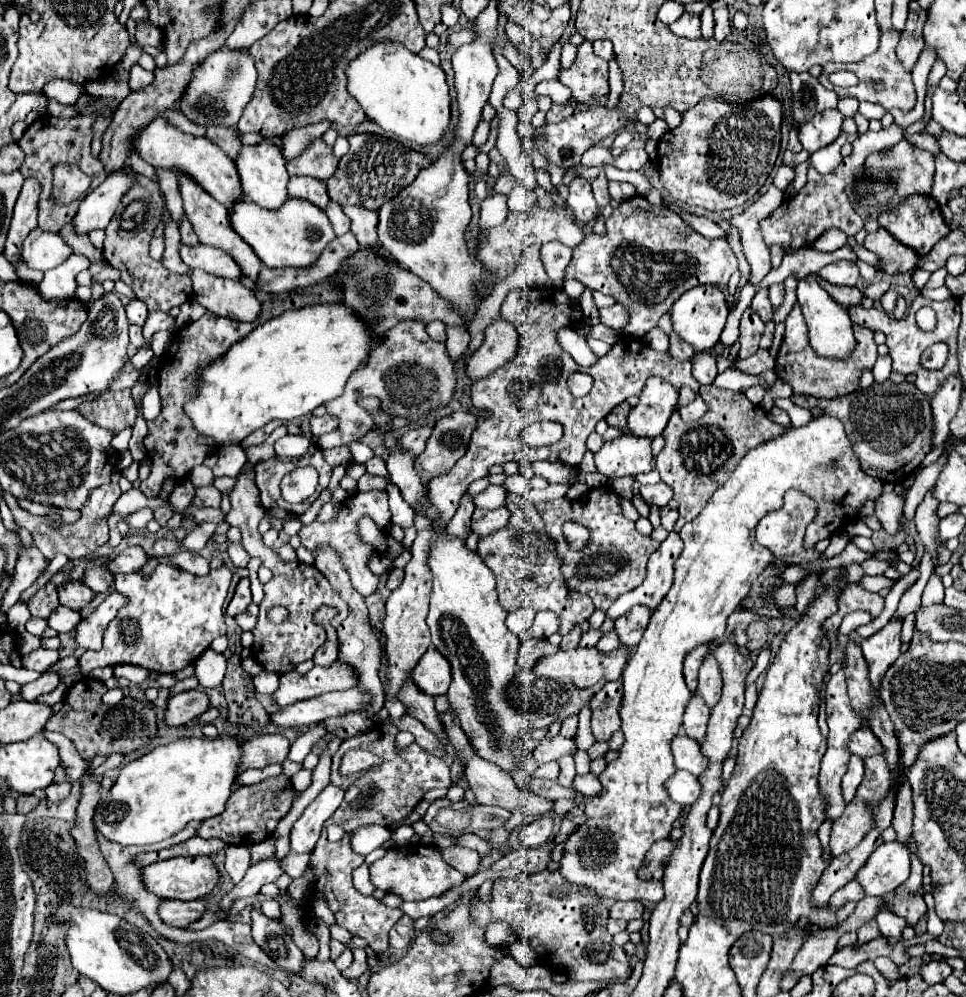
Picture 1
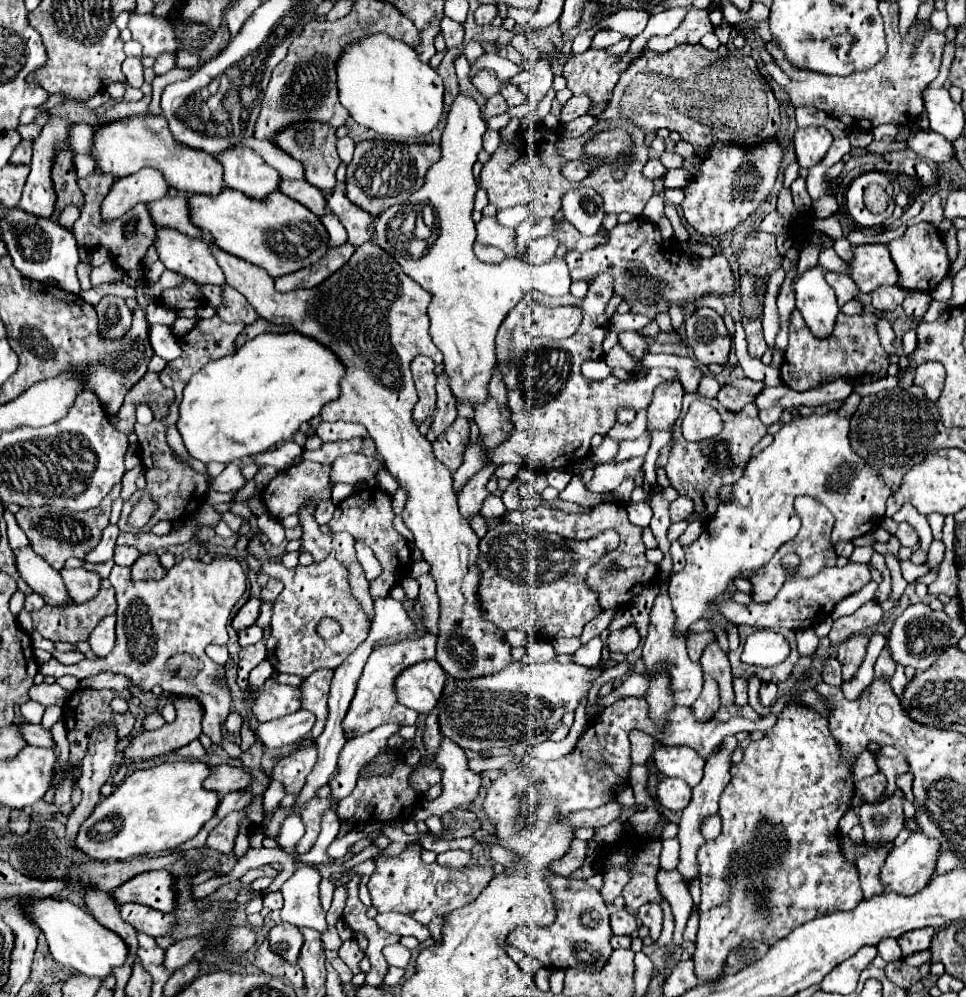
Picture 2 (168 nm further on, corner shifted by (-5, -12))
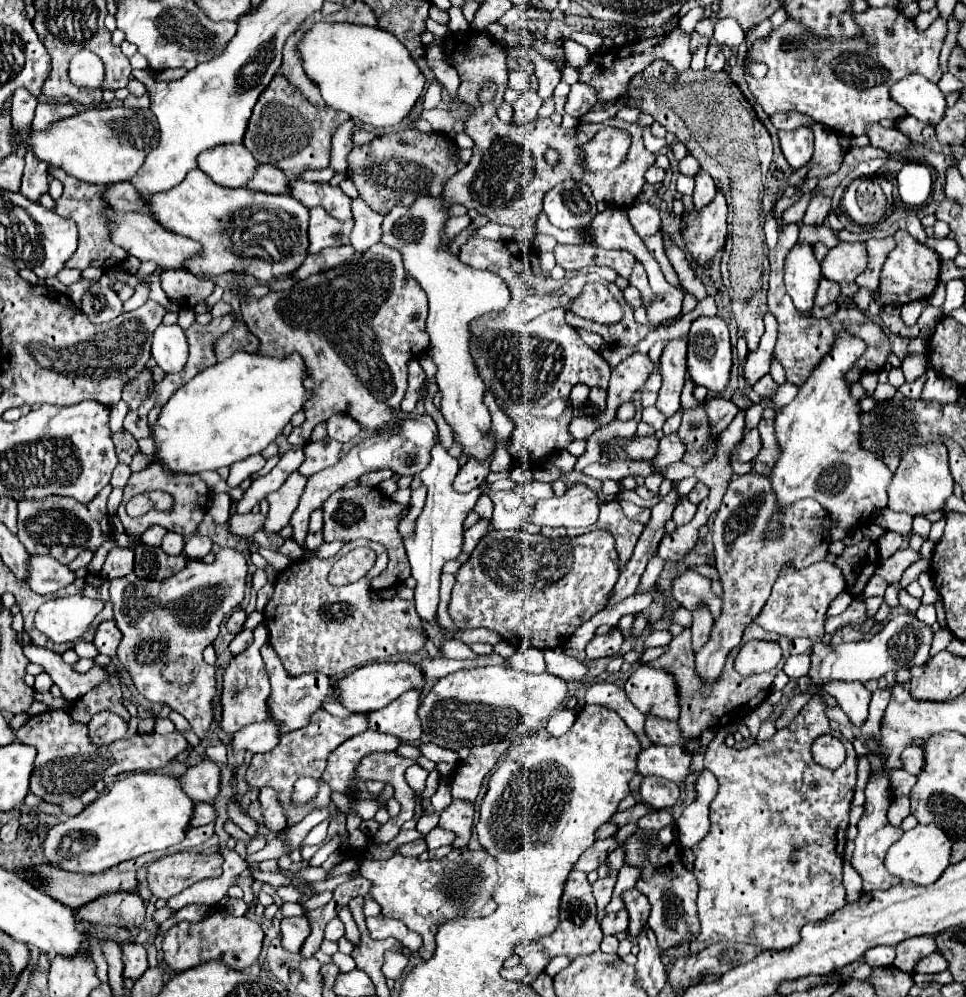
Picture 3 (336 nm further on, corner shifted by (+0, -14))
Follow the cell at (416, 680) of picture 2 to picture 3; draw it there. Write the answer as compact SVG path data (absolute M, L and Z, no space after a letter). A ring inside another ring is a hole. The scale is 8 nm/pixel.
M383 661L383 663L369 663L345 675L343 679L335 681L331 685L331 693L337 695L339 691L339 703L351 713L369 713L393 703L401 693L409 689L419 689L419 687L423 687L423 673L417 665L409 661L397 661L397 663Z

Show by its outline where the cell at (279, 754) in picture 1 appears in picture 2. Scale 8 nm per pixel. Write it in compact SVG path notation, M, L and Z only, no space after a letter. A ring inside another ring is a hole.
M216 765L212 769L212 775L204 781L204 787L214 789L220 795L226 795L238 789L246 789L252 783L254 783L252 771L236 765Z

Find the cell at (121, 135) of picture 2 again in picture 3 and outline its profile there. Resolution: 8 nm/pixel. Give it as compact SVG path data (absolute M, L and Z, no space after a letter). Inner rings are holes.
M123 105L107 109L87 109L67 119L51 123L47 129L33 129L23 135L11 135L17 149L23 153L31 151L37 159L49 167L59 167L67 175L73 175L81 181L95 185L111 185L119 181L129 181L141 167L147 157L147 151L153 149L151 143L157 143L157 123L151 115L151 109L129 109Z

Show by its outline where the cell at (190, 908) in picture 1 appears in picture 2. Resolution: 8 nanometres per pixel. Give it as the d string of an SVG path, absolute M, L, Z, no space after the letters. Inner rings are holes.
M124 903L120 905L120 915L124 921L128 921L134 929L144 931L152 937L164 937L174 931L176 927L176 917L160 913L156 909L150 909L146 905L138 903Z

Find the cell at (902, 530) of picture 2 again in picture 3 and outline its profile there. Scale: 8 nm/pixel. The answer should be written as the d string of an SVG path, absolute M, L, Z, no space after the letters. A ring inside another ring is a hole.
M885 533L885 537L877 543L879 545L879 553L881 553L881 559L889 559L903 543L903 537L899 533Z

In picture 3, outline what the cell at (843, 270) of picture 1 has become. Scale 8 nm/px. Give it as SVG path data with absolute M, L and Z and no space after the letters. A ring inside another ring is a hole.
M821 279L819 287L817 287L817 293L815 293L815 305L825 307L825 305L837 301L839 295L841 295L841 289L839 289L837 283L833 283L829 279Z

